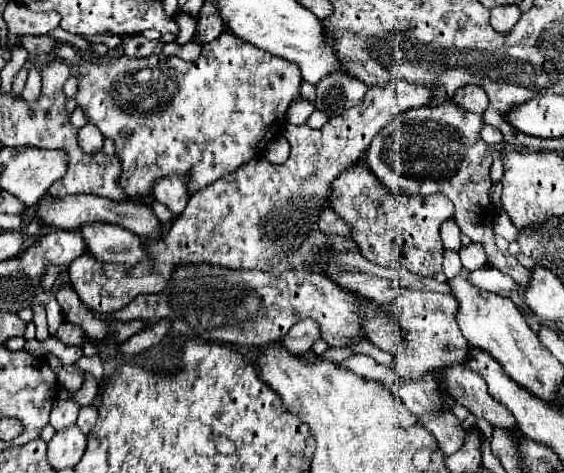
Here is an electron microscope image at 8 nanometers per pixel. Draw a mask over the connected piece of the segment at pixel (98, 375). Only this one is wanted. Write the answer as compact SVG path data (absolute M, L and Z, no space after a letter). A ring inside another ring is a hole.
M95 355L95 357L81 357L81 359L75 363L75 367L77 367L81 372L89 371L89 373L93 373L95 379L97 379L98 386L102 384L104 369L99 355Z

